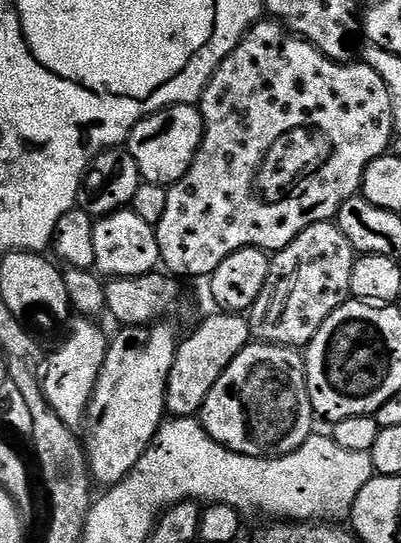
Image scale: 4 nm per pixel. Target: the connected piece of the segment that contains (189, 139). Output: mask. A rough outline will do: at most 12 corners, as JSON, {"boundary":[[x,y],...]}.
{"boundary":[[175,103],[128,135],[143,182],[168,187],[202,145],[199,106]]}

